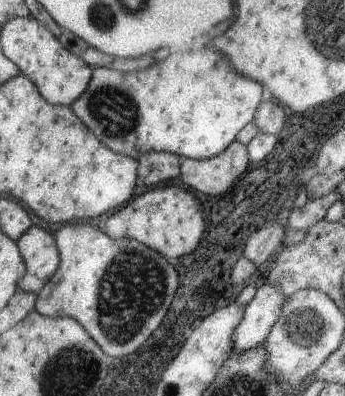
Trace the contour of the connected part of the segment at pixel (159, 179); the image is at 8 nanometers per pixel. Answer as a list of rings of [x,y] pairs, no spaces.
[[[150,151],[138,157],[139,175],[146,186],[170,182],[181,174],[180,156],[164,151]]]

